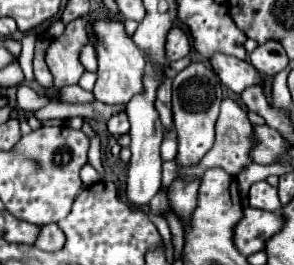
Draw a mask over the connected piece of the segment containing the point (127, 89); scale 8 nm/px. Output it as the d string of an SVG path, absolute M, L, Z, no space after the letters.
M96 19L92 23L92 33L96 37L98 57L98 81L92 89L94 99L108 105L128 103L136 93L142 91L142 71L146 67L142 51L128 37L124 29L124 19Z

